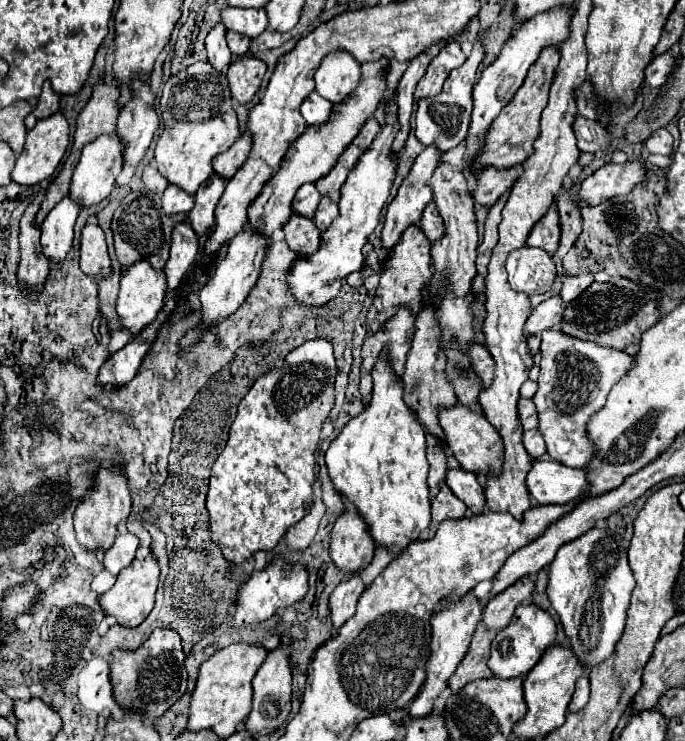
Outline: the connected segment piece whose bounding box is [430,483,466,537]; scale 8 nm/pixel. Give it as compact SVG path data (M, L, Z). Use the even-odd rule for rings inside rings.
M442 483L438 495L432 497L430 537L434 537L440 521L444 521L444 519L460 519L464 515L466 515L466 505L452 495L452 491L450 491L450 487L446 487L446 483Z

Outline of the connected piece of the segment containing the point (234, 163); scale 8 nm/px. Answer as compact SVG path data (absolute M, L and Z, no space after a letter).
M240 135L238 141L224 153L216 155L212 161L214 173L222 179L232 179L238 171L238 167L242 167L242 163L246 161L246 151L250 151L250 135Z

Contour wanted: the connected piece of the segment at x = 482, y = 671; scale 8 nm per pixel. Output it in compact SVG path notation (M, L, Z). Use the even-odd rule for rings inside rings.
M480 621L474 631L466 657L462 659L462 663L458 665L454 675L448 679L448 687L452 689L452 693L458 693L466 683L474 681L474 679L492 675L492 671L488 669L488 657L490 657L490 643L494 637L496 637L496 631L486 629L484 621Z

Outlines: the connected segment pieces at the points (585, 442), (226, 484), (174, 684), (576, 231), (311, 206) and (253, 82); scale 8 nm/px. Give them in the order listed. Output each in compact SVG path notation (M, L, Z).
M558 327L542 333L540 355L538 391L534 393L532 403L538 411L538 431L546 441L546 451L554 461L566 467L586 467L594 455L594 447L584 435L586 423L592 411L602 407L614 379L620 379L626 373L626 367L630 367L634 357L610 351L608 347L596 347L596 343L570 339L568 335L562 335Z
M312 339L256 379L242 399L228 443L212 465L206 495L210 541L220 547L226 561L242 563L256 551L272 551L286 529L310 511L314 451L322 423L334 405L336 375L332 343Z
M154 629L138 649L112 651L110 681L114 687L114 699L120 707L146 715L148 723L162 717L186 693L188 673L184 669L184 653L178 633L170 629Z
M572 187L570 191L566 191L566 195L562 195L558 199L558 213L560 213L560 243L558 243L558 249L556 253L552 255L556 267L558 267L558 275L564 273L562 269L562 257L570 251L570 247L576 243L578 235L580 235L580 223L582 223L582 217L580 217L580 207L578 203L574 203L574 191L576 187Z
M306 183L298 189L296 197L294 197L294 203L292 203L292 209L302 215L302 217L308 217L312 219L314 213L316 213L316 207L320 203L320 195L318 195L318 189L314 187L314 183Z
M256 57L236 59L228 67L228 73L226 73L232 99L236 99L238 103L248 103L254 97L254 93L258 91L264 73L266 73L264 61L260 61Z

